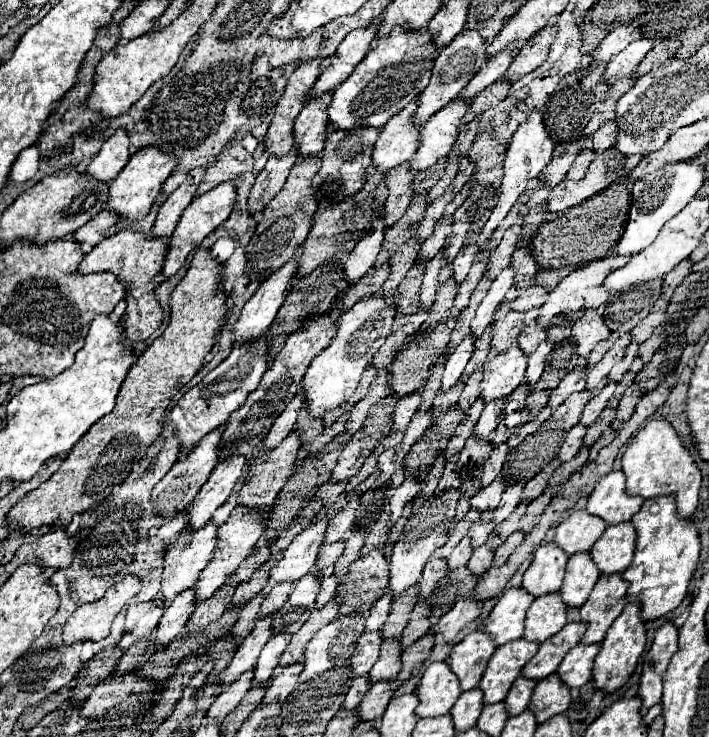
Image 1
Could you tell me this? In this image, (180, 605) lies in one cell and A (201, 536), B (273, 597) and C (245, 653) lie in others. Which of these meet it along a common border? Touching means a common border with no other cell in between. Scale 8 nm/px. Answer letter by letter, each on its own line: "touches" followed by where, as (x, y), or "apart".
A: touches (177, 595)
B: apart
C: apart

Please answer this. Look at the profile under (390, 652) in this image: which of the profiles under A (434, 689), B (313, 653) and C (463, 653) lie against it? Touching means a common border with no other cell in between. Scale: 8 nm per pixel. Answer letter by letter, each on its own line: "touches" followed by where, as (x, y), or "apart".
A: apart
B: apart
C: apart

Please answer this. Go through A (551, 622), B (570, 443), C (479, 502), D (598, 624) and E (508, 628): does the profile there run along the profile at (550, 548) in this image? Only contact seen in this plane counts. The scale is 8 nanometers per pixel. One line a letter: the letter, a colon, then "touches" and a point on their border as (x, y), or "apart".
A: touches (548, 593)
B: apart
C: apart
D: apart
E: touches (528, 591)

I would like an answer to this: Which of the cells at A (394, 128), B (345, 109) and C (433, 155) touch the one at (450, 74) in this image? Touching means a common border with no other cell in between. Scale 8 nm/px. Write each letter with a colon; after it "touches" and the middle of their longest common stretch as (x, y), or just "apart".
A: touches (413, 114)
B: touches (430, 74)
C: touches (437, 110)

